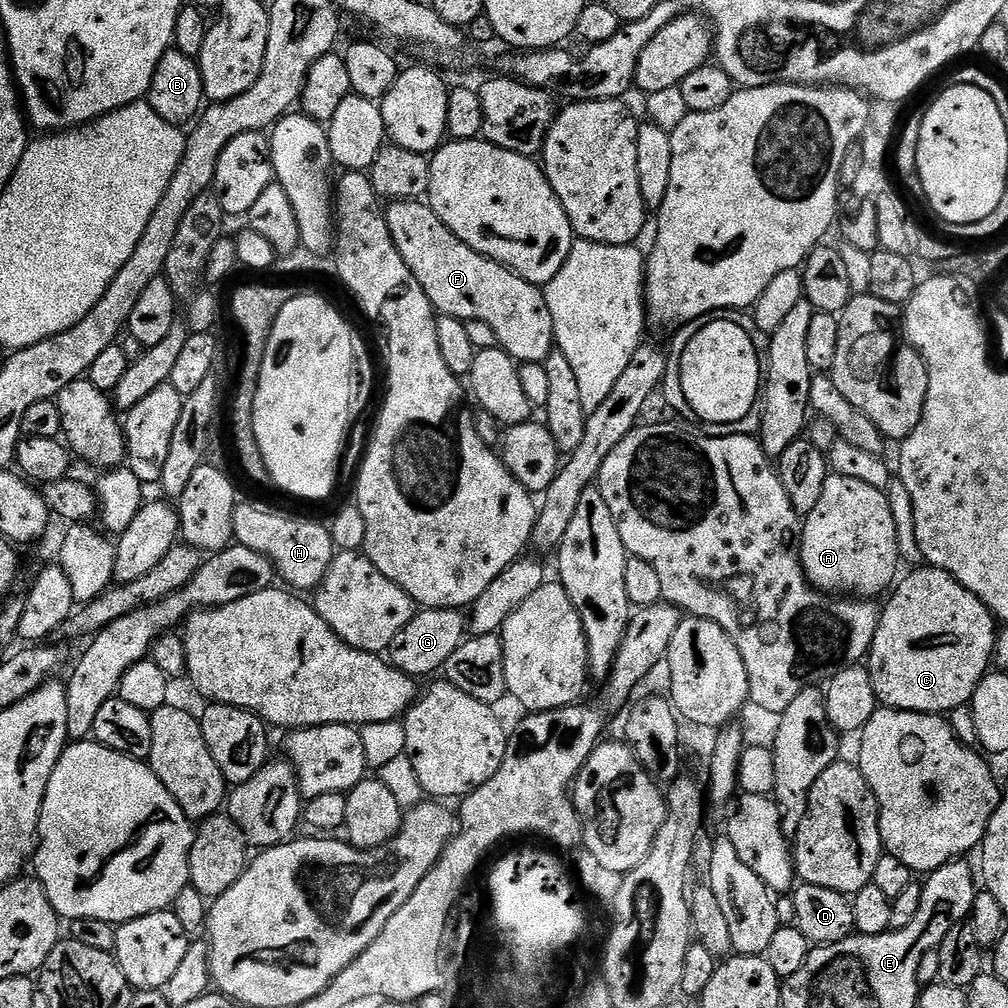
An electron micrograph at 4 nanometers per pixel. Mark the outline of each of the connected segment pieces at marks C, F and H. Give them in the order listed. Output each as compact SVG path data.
M931 566L913 567L908 577L901 579L891 589L890 595L883 601L878 630L874 634L874 642L866 657L866 667L870 674L870 682L874 686L874 694L877 701L885 708L897 708L900 712L930 712L933 714L950 714L958 706L968 704L971 701L974 690L978 690L978 682L987 676L994 664L996 655L996 642L998 633L998 621L992 611L987 608L962 582L958 582L946 570Z
M393 200L384 208L384 217L398 254L402 254L406 266L410 266L440 316L486 322L494 330L497 345L509 352L513 360L520 364L544 363L554 350L556 335L550 306L546 306L544 293L537 285L466 246L427 203Z
M264 500L237 503L232 535L235 543L258 550L258 554L270 558L276 567L277 577L281 581L284 579L283 583L292 590L319 588L334 555L331 534L324 524L322 526L316 520L303 520L300 516L287 516L282 509Z

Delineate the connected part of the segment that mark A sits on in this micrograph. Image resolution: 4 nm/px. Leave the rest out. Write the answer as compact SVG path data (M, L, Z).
M829 473L818 505L805 515L801 527L800 561L809 580L821 590L853 588L864 598L883 597L897 583L896 571L902 566L887 493L855 478Z

